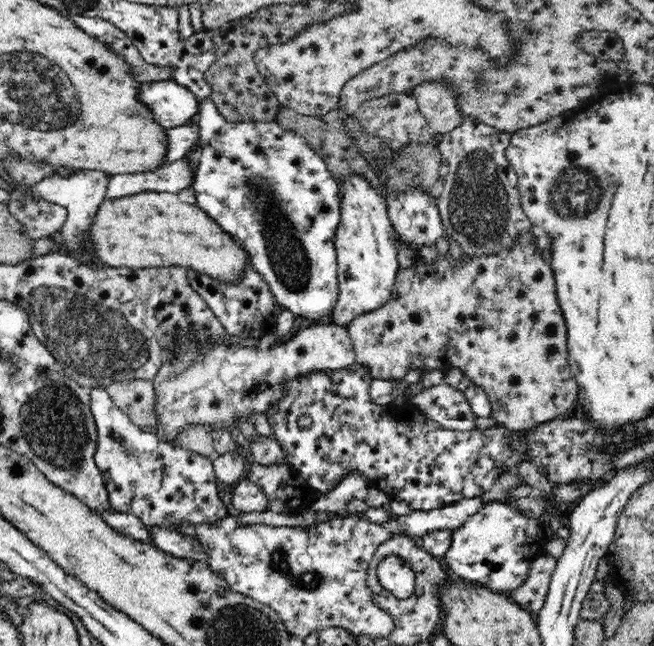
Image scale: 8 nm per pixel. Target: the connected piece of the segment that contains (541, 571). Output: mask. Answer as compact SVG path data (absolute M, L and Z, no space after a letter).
M548 554L540 556L529 563L529 571L519 587L504 592L505 596L520 608L532 614L540 612L549 591L551 574L557 565L557 559Z

